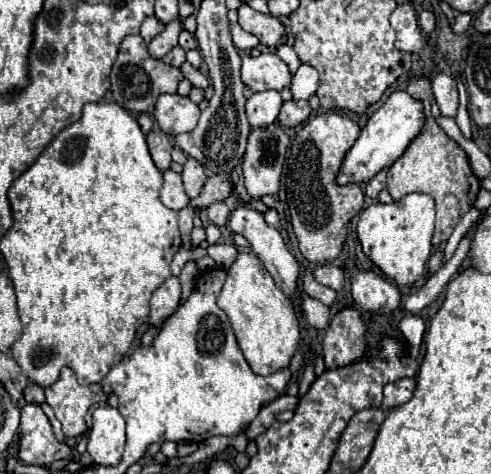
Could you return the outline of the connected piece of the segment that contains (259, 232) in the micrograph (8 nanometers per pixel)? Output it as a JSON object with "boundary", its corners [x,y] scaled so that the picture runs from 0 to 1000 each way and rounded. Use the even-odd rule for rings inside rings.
{"boundary":[[[483,437],[466,458],[466,479],[475,492],[487,492],[507,508],[515,534],[532,546],[532,555],[540,559],[540,568],[556,584],[560,601],[585,622],[585,631],[609,631],[609,618],[605,618],[605,593],[609,593],[609,572],[613,572],[609,555],[597,542],[597,534],[589,525],[580,525],[580,508],[568,496],[568,487],[540,470],[536,449],[523,441],[507,441],[507,437]]]}

